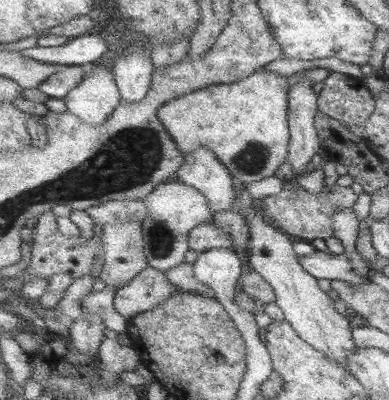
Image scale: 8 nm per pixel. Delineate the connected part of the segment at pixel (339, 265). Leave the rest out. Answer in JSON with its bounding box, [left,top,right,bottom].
[298,250,373,287]

